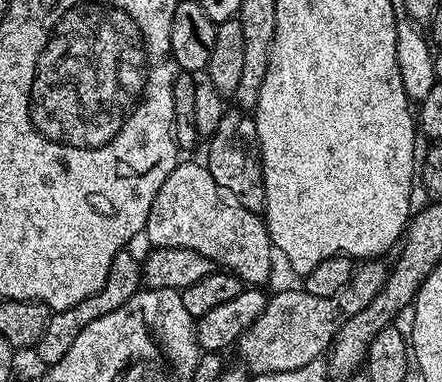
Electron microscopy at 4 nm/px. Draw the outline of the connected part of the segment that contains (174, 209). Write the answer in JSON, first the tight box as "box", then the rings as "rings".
{"box":[143,161,275,288],"rings":[[[182,161],[163,180],[163,188],[159,188],[155,204],[151,204],[143,234],[149,237],[150,247],[191,248],[191,252],[207,256],[220,269],[228,270],[253,288],[264,287],[273,270],[275,251],[264,217],[243,208],[231,192],[219,188],[208,165],[202,163],[200,166],[197,162]]]}

